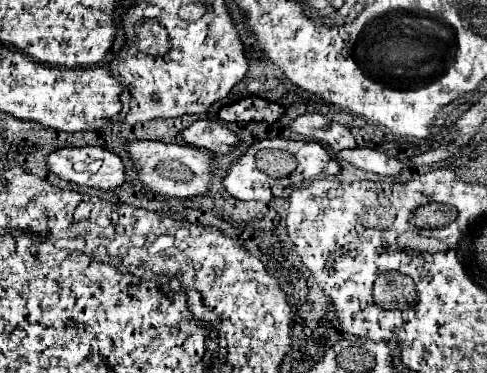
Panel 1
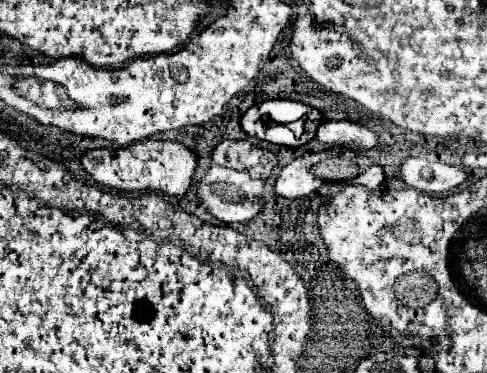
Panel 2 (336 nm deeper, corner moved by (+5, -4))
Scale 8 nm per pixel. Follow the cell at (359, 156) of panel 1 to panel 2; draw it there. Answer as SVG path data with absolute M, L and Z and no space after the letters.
M404 158L398 166L398 176L406 182L406 186L430 196L438 196L460 186L468 178L468 172L436 160Z

